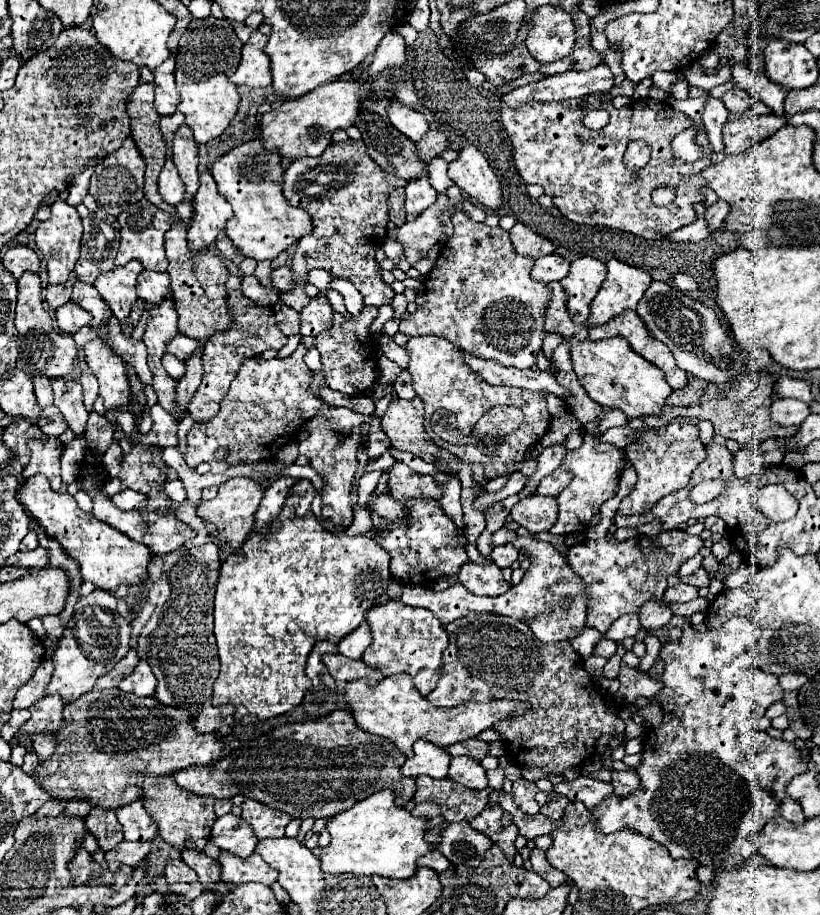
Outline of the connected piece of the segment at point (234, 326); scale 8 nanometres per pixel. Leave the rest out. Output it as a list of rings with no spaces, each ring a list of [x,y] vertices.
[[[231,290],[227,294],[227,304],[229,304],[229,316],[231,316],[231,326],[223,332],[215,332],[209,336],[205,342],[205,360],[203,360],[203,382],[199,390],[195,392],[189,408],[189,416],[197,422],[203,424],[211,420],[219,412],[219,402],[229,390],[231,380],[235,378],[239,366],[243,360],[259,356],[261,352],[273,348],[279,350],[281,346],[287,344],[287,336],[279,330],[275,322],[275,310],[269,306],[257,306],[253,300],[241,294],[241,290]]]

